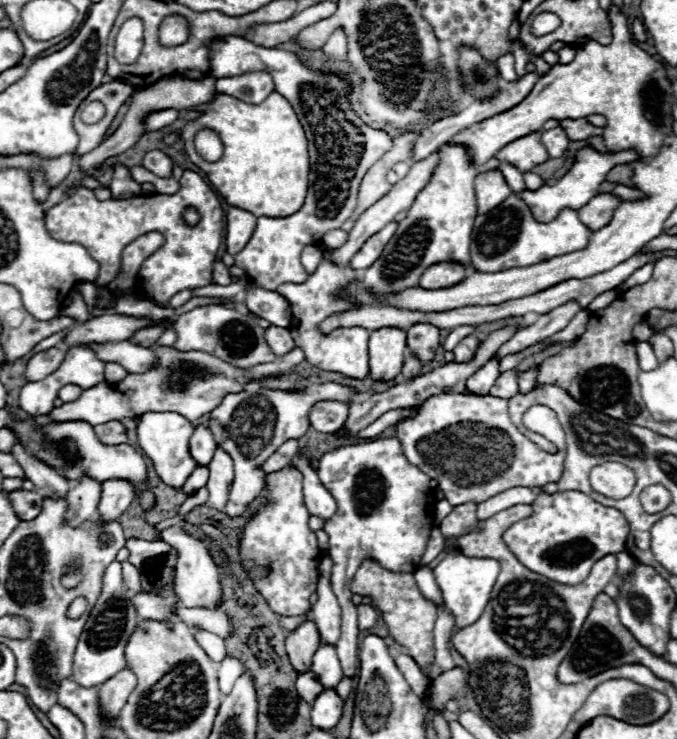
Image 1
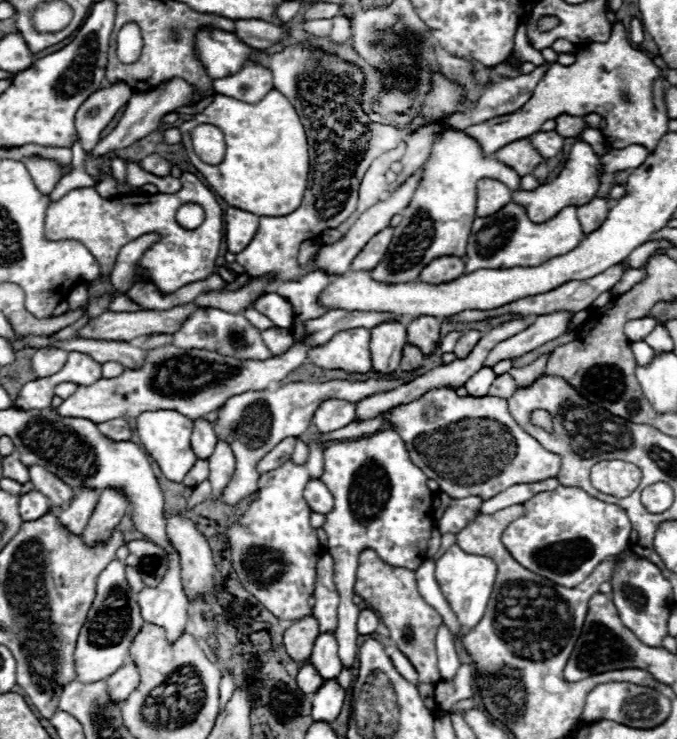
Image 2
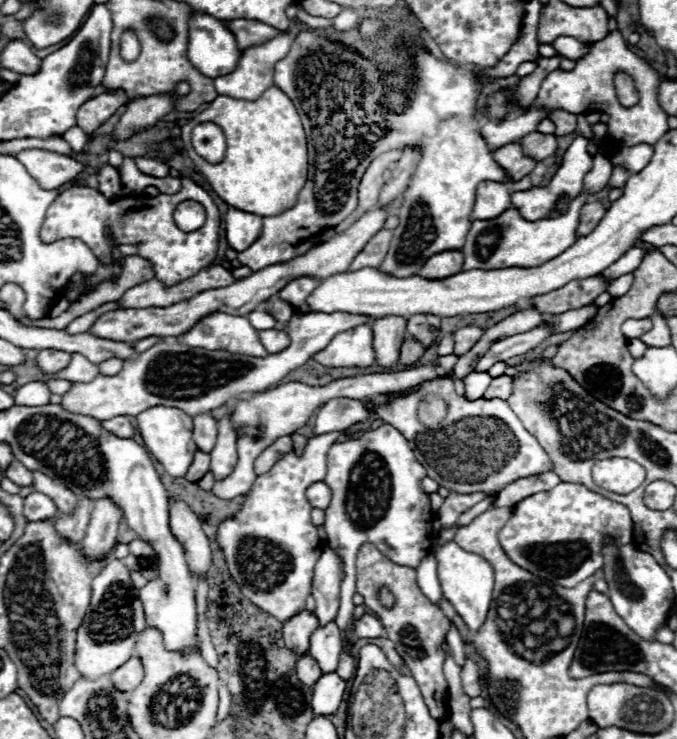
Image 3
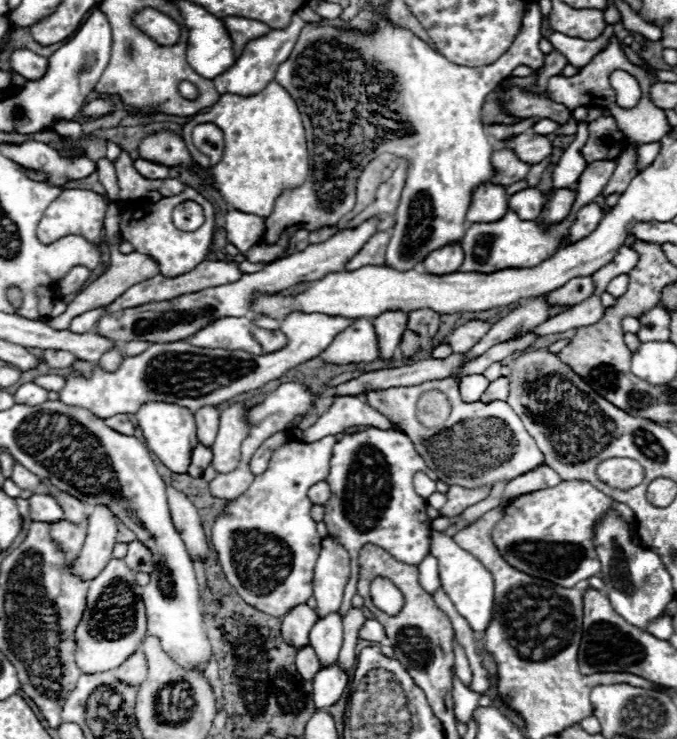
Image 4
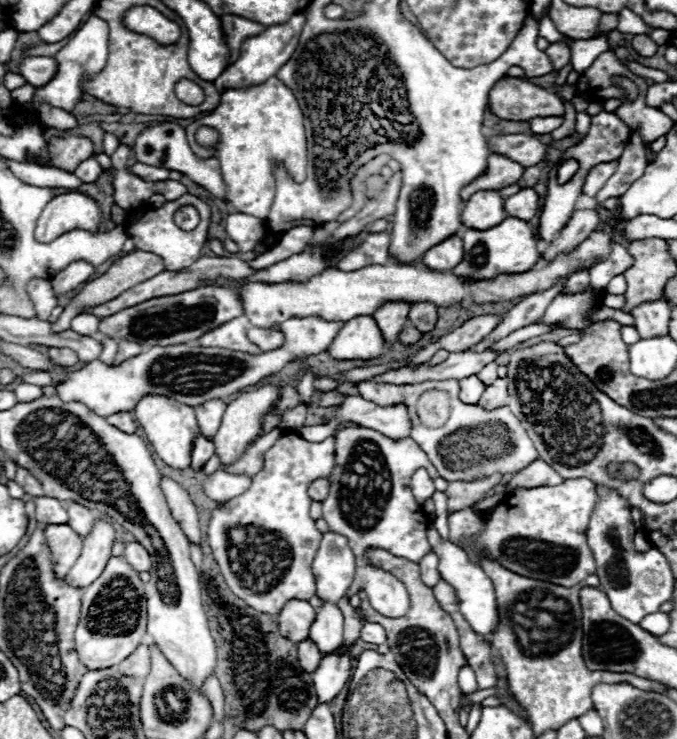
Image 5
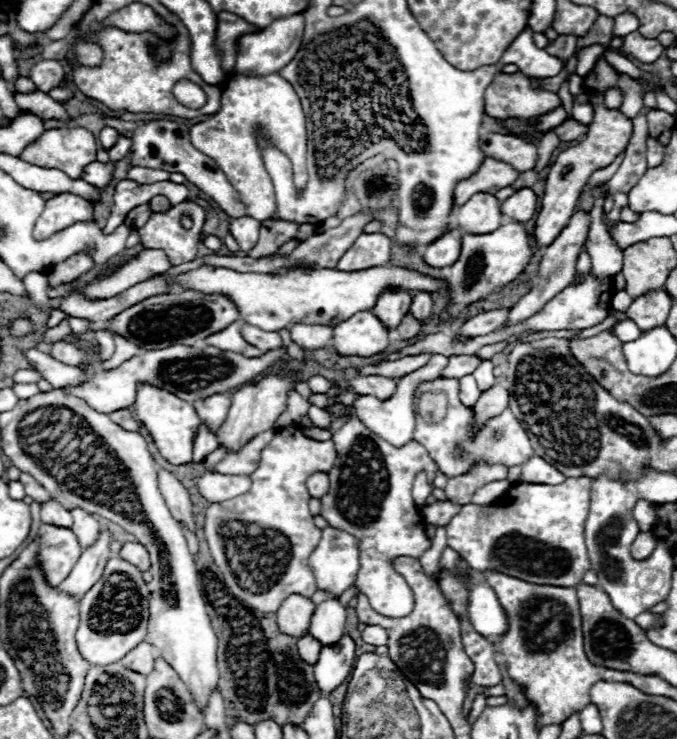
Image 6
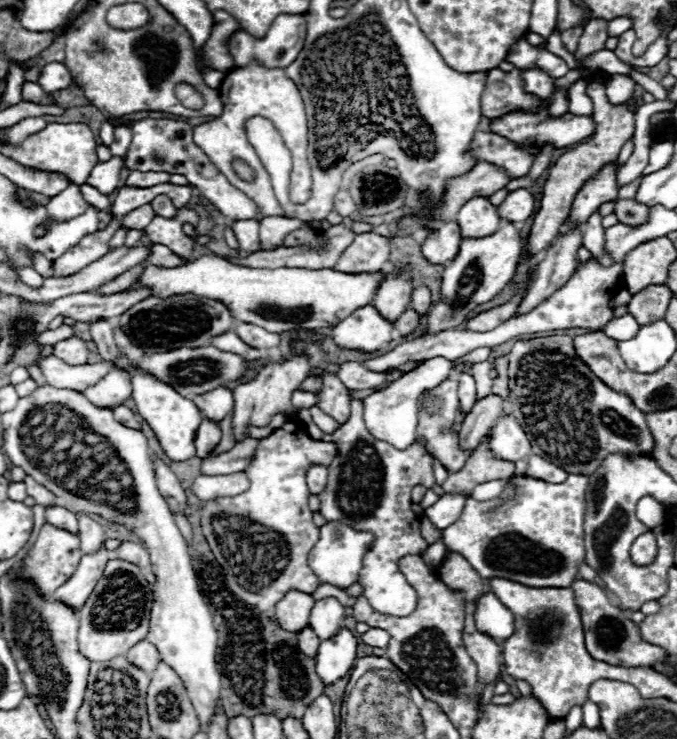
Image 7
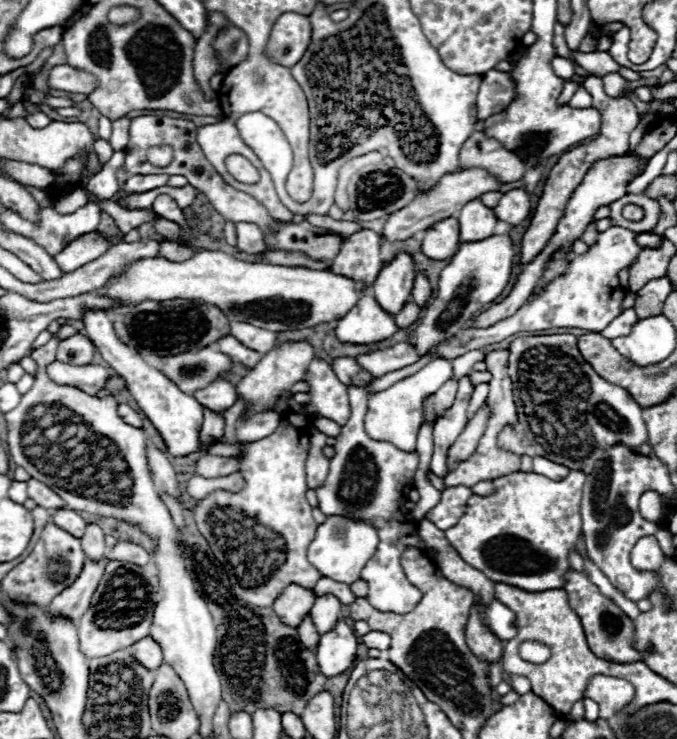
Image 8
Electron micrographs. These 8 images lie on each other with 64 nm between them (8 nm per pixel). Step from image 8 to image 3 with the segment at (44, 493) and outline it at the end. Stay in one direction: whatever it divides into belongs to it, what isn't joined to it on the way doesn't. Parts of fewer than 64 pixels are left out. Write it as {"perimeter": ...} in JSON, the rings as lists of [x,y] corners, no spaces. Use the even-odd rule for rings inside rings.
{"perimeter":[[[14,460],[14,462],[10,464],[10,468],[6,470],[4,476],[10,478],[10,480],[12,480],[14,484],[18,484],[18,486],[32,486],[32,484],[34,484],[32,472],[30,472],[28,468],[24,468],[18,460]]]}

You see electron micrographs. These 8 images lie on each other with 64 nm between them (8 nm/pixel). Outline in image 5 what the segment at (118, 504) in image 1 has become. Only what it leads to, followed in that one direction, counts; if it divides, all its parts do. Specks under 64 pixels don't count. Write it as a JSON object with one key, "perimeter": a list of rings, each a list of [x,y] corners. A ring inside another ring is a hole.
{"perimeter":[[[96,518],[92,534],[84,540],[78,562],[70,568],[70,574],[66,576],[66,584],[74,588],[88,588],[102,574],[106,562],[110,560],[112,544],[114,528],[104,518]]]}

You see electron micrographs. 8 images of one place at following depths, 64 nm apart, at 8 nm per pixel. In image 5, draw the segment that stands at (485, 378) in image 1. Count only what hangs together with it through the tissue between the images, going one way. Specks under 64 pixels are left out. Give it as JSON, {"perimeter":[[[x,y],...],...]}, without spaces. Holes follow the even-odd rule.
{"perimeter":[[[476,376],[460,380],[460,400],[464,404],[476,404],[478,398],[482,396],[482,390],[484,390],[484,384]]]}

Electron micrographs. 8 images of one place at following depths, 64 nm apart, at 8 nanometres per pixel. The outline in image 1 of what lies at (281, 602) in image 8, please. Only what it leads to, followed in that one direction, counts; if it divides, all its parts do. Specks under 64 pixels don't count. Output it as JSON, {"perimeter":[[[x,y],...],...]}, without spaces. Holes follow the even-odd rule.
{"perimeter":[[[312,620],[302,622],[296,630],[290,632],[290,636],[286,636],[286,652],[290,658],[290,664],[302,672],[302,670],[310,670],[312,666],[312,654],[318,648],[320,642],[320,634],[318,628]]]}

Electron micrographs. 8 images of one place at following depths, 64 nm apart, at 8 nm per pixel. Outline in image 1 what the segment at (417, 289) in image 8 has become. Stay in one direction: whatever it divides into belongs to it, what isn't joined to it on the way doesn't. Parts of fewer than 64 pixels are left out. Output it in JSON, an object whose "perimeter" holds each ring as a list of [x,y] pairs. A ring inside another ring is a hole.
{"perimeter":[[[420,322],[410,326],[410,330],[406,330],[406,340],[408,340],[408,348],[422,362],[428,362],[434,358],[436,348],[440,346],[440,330],[430,322]]]}

